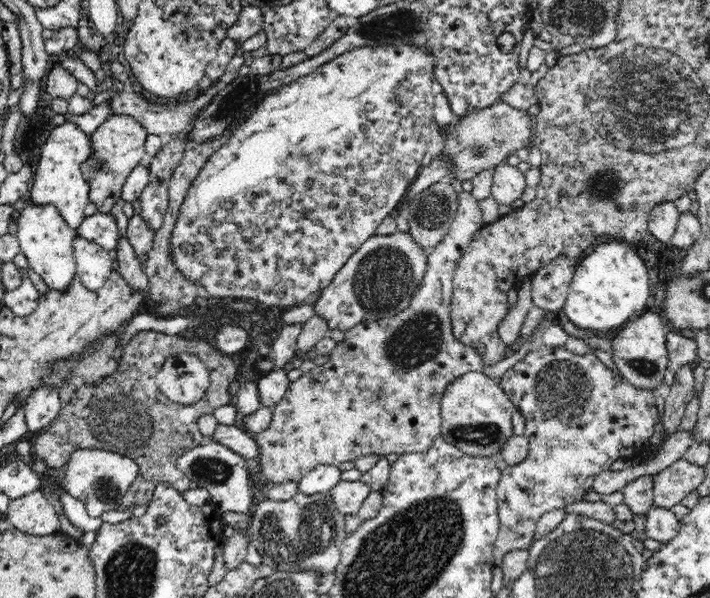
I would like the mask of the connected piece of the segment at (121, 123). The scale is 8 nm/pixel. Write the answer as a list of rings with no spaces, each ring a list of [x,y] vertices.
[[[116,114],[104,120],[92,134],[88,135],[94,152],[90,154],[90,158],[86,158],[86,162],[82,162],[80,169],[86,181],[90,183],[89,200],[96,205],[98,212],[110,214],[114,204],[121,199],[122,184],[145,154],[146,136],[147,130],[134,117]]]

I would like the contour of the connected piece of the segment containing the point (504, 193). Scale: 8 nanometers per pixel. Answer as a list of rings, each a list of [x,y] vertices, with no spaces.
[[[506,162],[493,170],[493,183],[490,196],[498,205],[511,205],[522,196],[526,186],[524,172]]]

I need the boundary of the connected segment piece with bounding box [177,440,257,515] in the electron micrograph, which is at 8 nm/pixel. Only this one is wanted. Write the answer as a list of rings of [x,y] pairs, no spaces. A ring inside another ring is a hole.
[[[210,440],[186,452],[178,459],[177,466],[191,482],[207,489],[212,502],[216,503],[223,512],[251,515],[257,497],[254,483],[250,484],[250,470],[246,465],[246,459],[230,451],[226,446]]]

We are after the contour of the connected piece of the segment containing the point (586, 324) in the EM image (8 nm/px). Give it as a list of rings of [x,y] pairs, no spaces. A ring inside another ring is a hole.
[[[610,238],[596,245],[578,260],[563,312],[578,328],[595,332],[618,329],[637,314],[650,308],[651,289],[648,270],[632,245]]]

